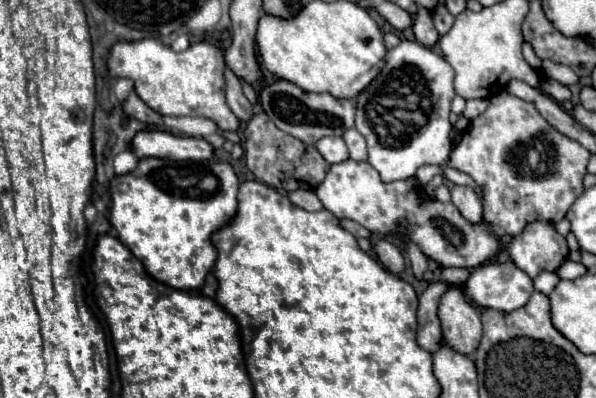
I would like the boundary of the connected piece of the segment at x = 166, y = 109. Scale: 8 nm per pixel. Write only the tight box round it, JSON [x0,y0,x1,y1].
[107,37,239,131]

